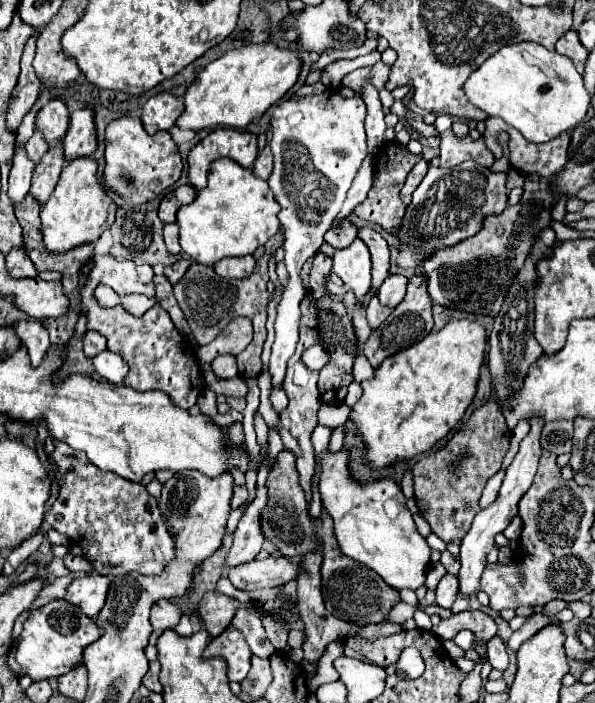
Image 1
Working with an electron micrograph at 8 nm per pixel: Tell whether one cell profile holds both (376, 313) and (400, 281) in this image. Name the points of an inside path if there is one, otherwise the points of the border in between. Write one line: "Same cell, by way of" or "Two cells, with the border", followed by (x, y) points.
Two cells, with the border (376, 297), (380, 300), (380, 303), (383, 304), (383, 306), (391, 307), (394, 309)

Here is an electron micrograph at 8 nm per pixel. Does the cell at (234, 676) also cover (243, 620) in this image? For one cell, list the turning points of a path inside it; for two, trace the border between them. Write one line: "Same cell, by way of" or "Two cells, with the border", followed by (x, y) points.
Two cells, with the border (231, 625), (235, 626), (243, 634), (252, 655)

